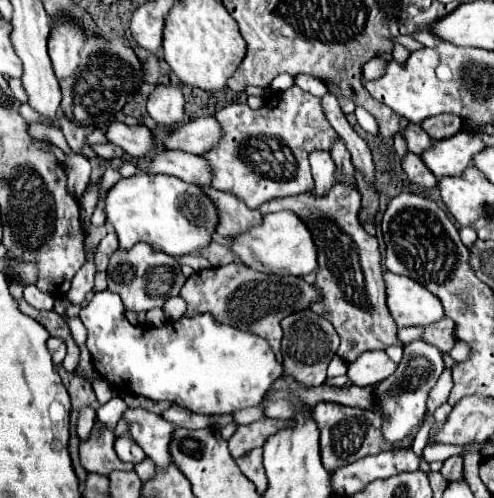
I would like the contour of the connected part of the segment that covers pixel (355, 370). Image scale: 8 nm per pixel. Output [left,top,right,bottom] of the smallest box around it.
[347,352,395,386]

